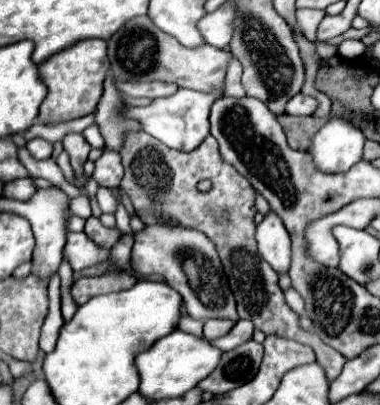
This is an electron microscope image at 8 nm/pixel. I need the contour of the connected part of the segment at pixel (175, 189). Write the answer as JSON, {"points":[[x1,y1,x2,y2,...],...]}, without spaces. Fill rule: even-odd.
{"points":[[129,132,123,138,119,154,125,166,121,188,129,194,135,214,145,224,171,222,205,232,221,254,223,270,237,300,239,318,251,320,255,328,267,336,281,336,311,346,317,354,317,362,325,368,327,378,335,380,341,374,347,358,335,348,327,346,321,338,317,338,317,334,299,328,299,314,287,306,283,290,277,284,277,272,257,252,253,222,255,190,245,176,219,158,221,154,217,150,217,140,207,136,197,150,181,152,167,148,155,138,149,138,145,132],[201,180,211,180,213,188,209,192,199,192,197,184]]}

